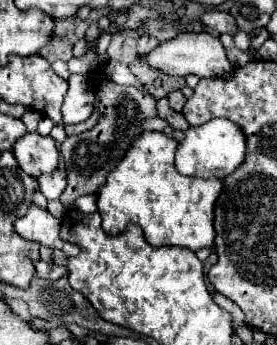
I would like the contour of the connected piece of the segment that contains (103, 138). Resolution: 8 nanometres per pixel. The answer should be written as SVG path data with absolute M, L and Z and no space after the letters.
M113 82L101 84L97 88L95 104L105 104L97 126L79 136L67 136L65 142L61 144L61 156L67 170L67 188L63 190L59 200L63 202L65 208L73 206L75 200L85 194L97 194L99 188L105 184L107 174L123 160L133 140L139 134L143 134L143 122L147 118L157 118L155 98L131 86L119 86Z

